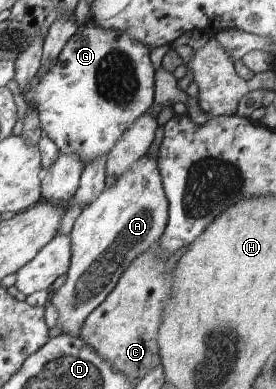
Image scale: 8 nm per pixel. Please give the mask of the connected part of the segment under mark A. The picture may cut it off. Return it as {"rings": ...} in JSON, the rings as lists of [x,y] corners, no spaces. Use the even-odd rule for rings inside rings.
{"rings":[[[147,152],[133,162],[133,166],[119,174],[115,184],[87,204],[75,220],[69,233],[72,255],[71,266],[65,274],[67,280],[51,299],[62,334],[80,336],[84,320],[115,290],[129,264],[165,232],[169,205],[159,172],[159,153]]]}

